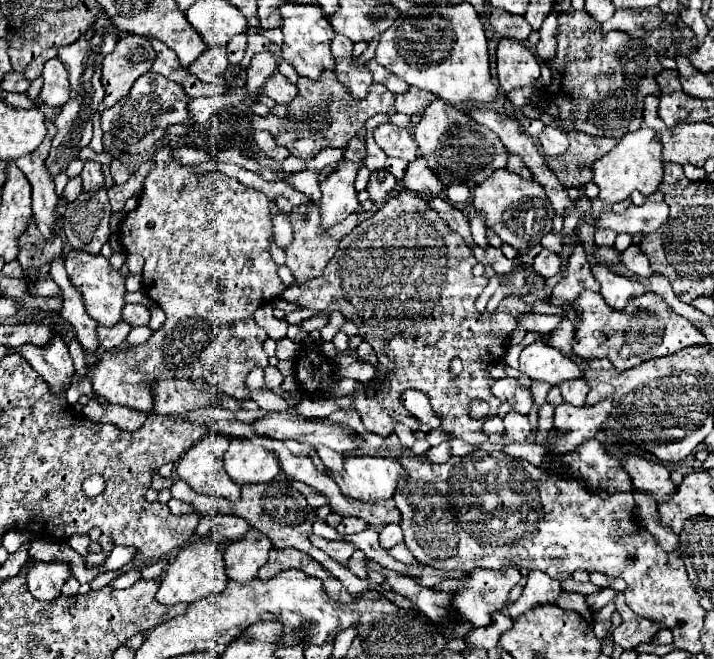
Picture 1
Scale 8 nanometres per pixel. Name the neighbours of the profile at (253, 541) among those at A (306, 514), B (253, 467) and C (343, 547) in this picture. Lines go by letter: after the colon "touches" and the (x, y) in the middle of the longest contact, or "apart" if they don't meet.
A: touches (263, 533)
B: apart
C: apart

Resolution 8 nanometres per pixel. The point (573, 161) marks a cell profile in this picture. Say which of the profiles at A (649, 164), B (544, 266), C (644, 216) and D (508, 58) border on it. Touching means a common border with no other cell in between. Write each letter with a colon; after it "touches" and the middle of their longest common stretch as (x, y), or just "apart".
A: touches (599, 159)
B: apart
C: apart
D: apart

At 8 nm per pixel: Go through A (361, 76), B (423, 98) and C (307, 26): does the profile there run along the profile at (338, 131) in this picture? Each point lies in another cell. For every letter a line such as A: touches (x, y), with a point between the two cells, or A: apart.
A: touches (348, 90)
B: touches (394, 104)
C: touches (319, 77)

